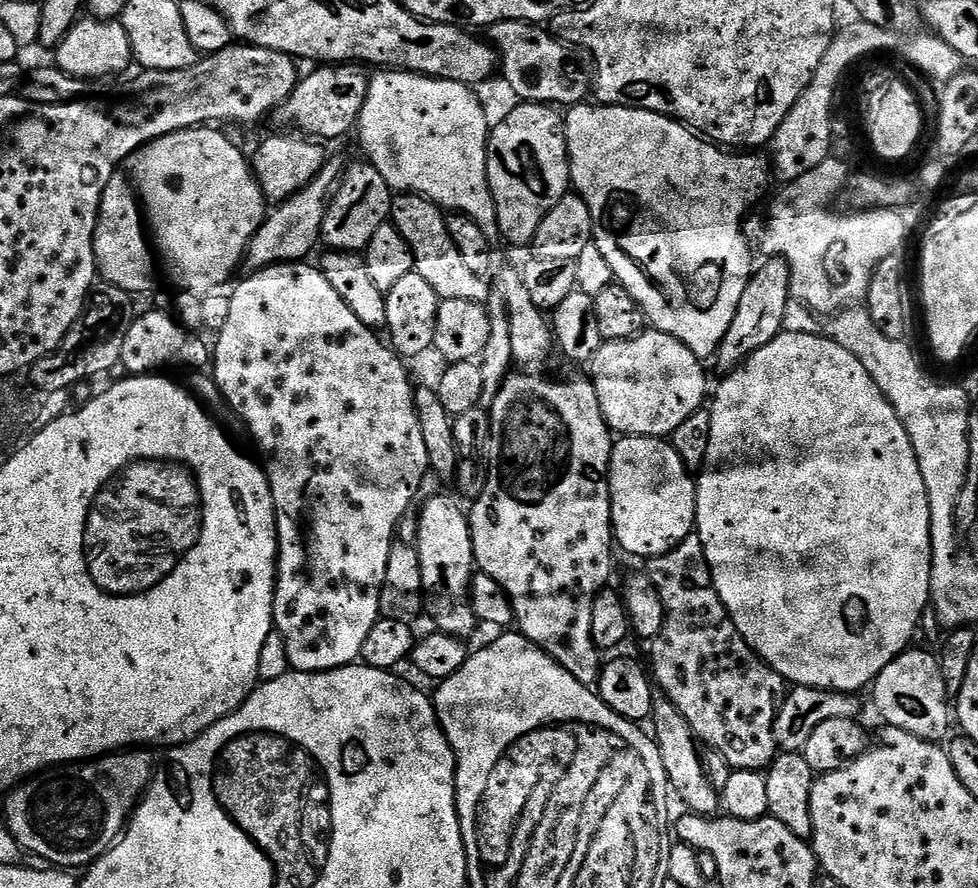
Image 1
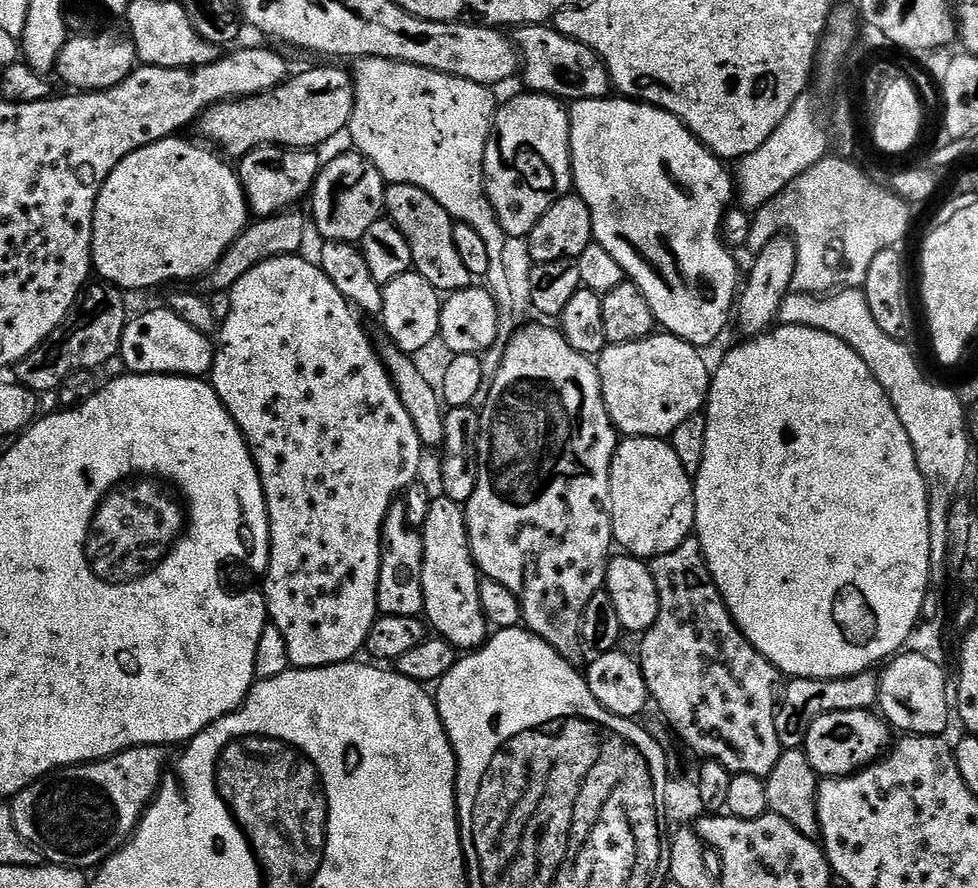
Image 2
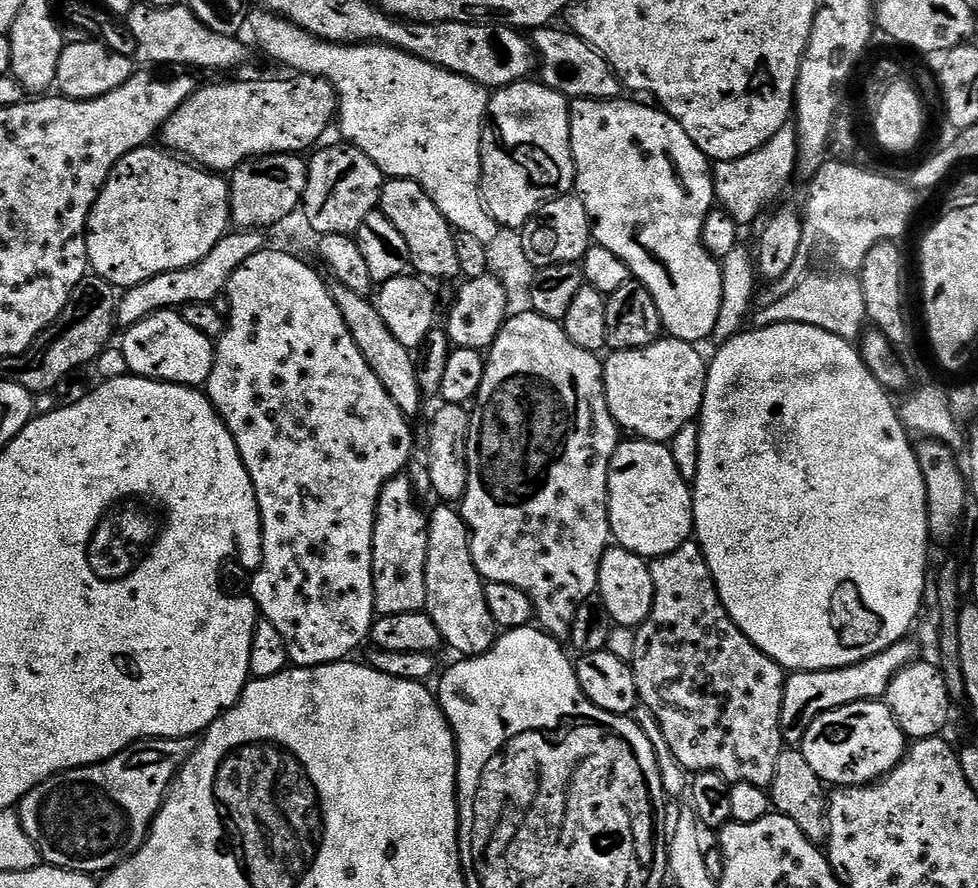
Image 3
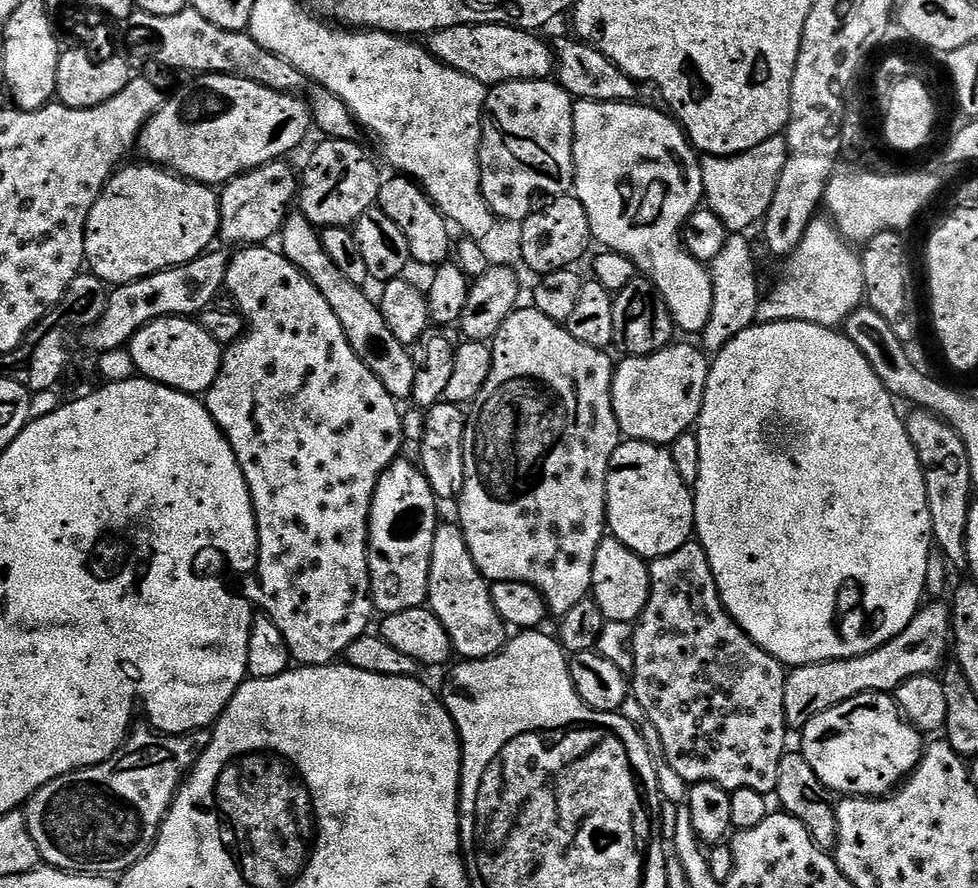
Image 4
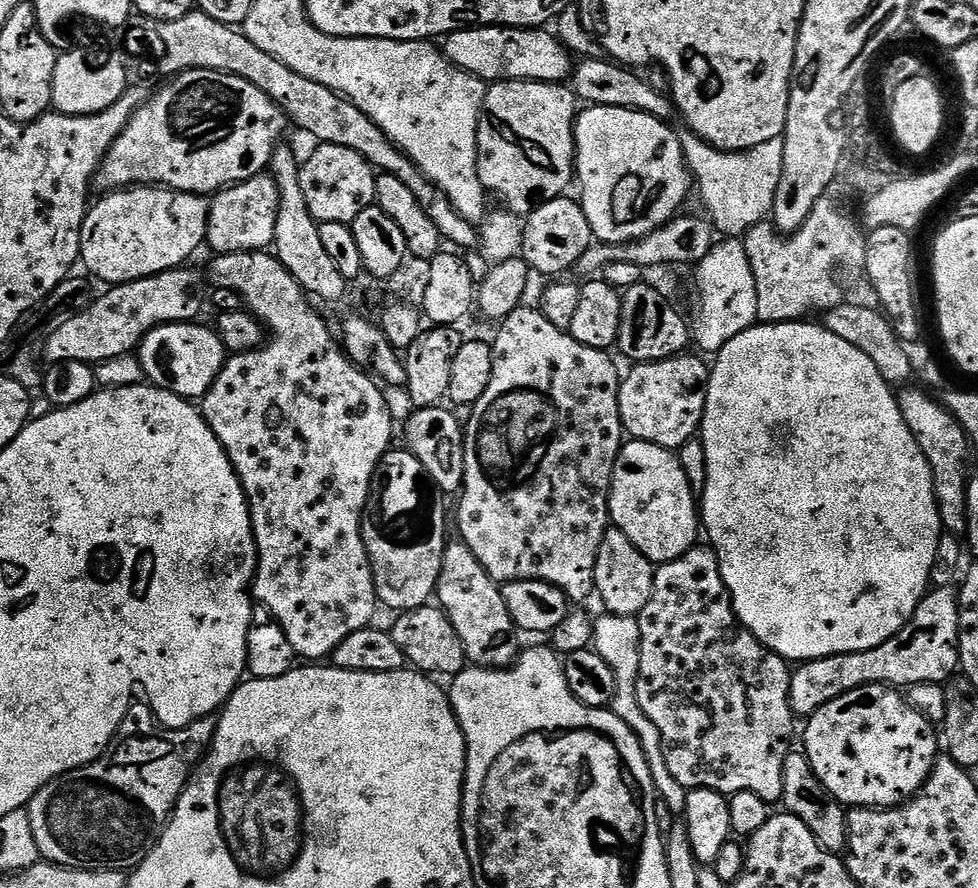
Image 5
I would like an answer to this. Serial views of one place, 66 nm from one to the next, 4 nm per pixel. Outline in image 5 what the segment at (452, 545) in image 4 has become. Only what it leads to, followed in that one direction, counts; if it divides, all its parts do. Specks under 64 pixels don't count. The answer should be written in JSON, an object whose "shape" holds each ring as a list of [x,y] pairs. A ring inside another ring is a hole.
{"shape":[[[449,543],[444,549],[434,593],[435,603],[450,620],[450,626],[458,632],[458,638],[462,638],[462,650],[469,665],[507,668],[518,655],[517,627],[506,610],[501,585],[484,573],[478,558],[474,558],[464,543],[455,543]]]}

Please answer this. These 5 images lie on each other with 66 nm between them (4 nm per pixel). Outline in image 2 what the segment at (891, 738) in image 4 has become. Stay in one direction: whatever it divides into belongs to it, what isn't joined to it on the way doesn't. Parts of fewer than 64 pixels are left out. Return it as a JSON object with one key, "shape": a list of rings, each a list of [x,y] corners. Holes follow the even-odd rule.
{"shape":[[[875,711],[831,712],[809,726],[802,751],[810,758],[810,766],[814,766],[817,777],[851,776],[869,764],[877,763],[889,751],[888,732],[889,725]]]}

